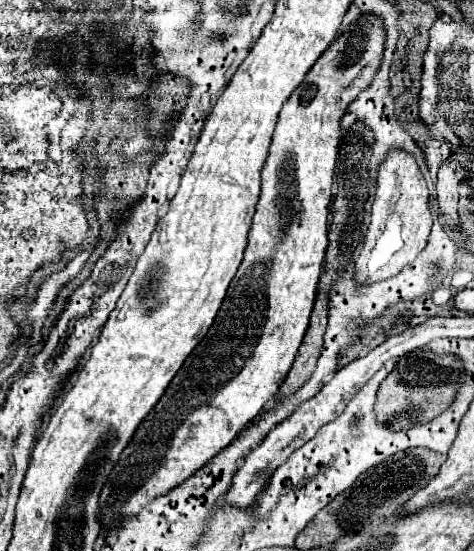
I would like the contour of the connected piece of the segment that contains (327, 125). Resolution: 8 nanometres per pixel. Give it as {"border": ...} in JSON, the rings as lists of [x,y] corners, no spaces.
{"border":[[[377,17],[357,19],[351,23],[351,33],[341,35],[327,47],[303,83],[283,105],[269,157],[261,171],[261,197],[249,231],[243,263],[235,273],[227,297],[207,335],[193,349],[193,355],[185,359],[169,389],[145,417],[145,423],[139,425],[129,447],[125,447],[119,463],[113,467],[109,481],[101,491],[101,521],[107,531],[117,527],[117,517],[121,517],[121,513],[141,511],[141,507],[183,483],[211,457],[223,451],[263,411],[289,373],[309,327],[309,315],[321,275],[321,261],[327,249],[327,207],[331,203],[341,119],[347,105],[371,83],[377,73],[383,55],[383,41],[385,33]]]}

